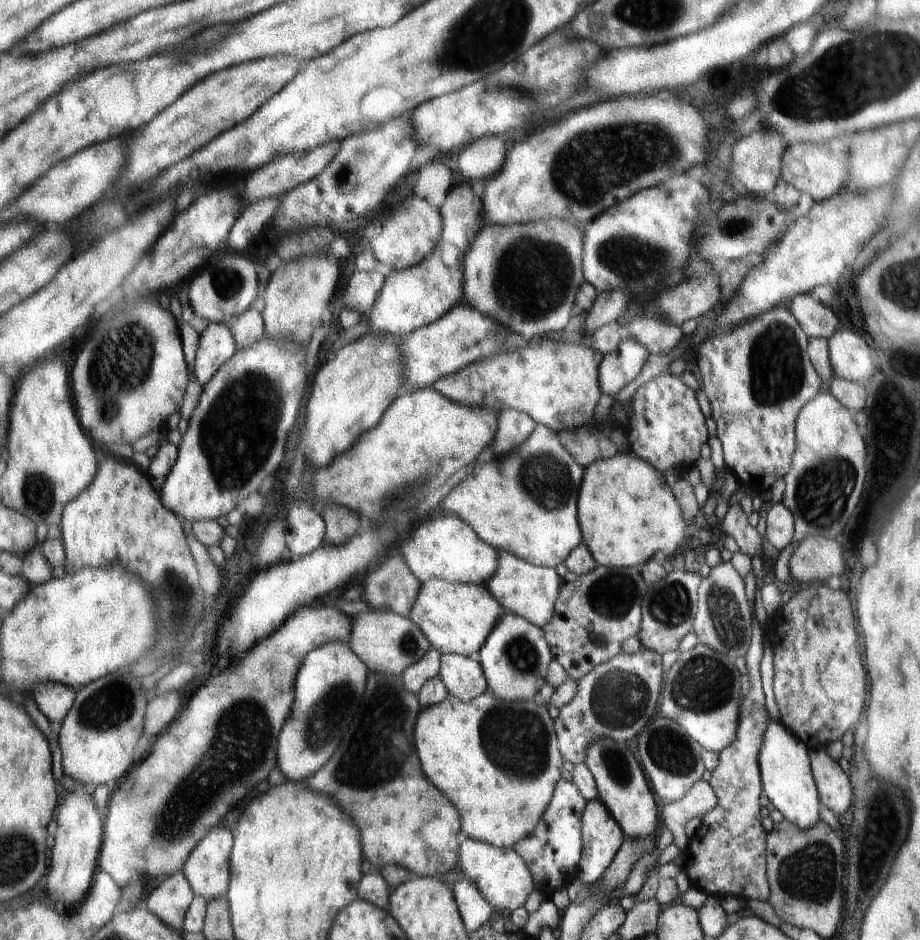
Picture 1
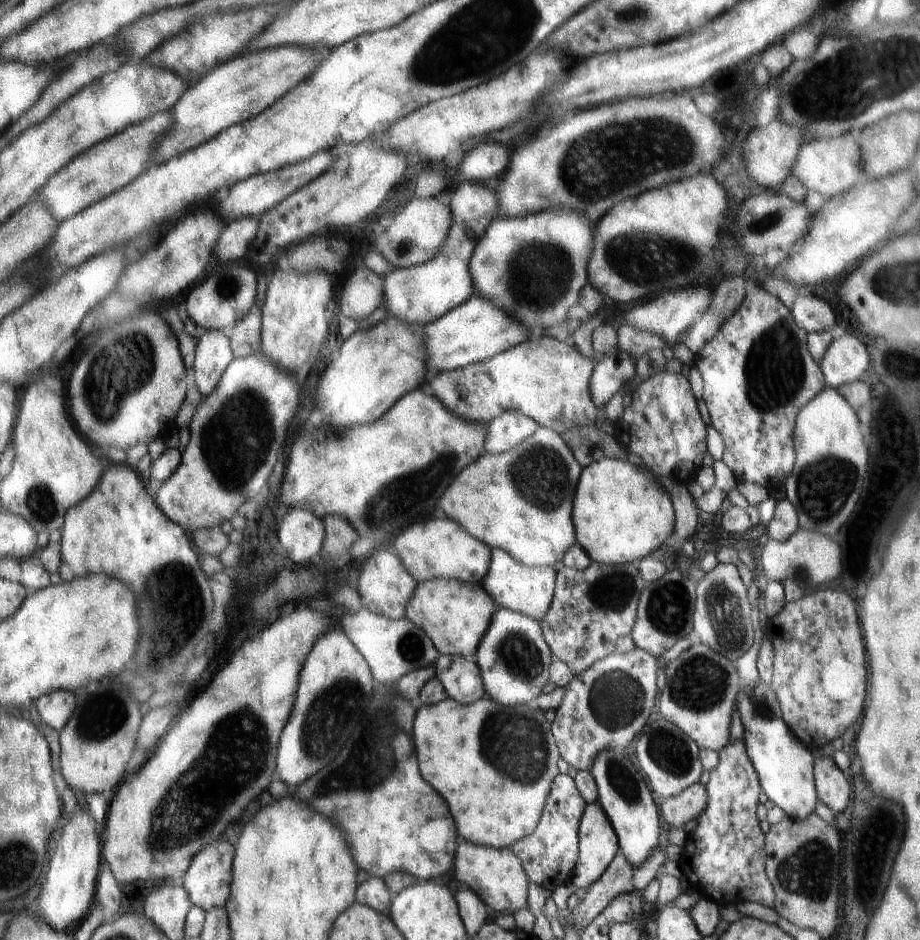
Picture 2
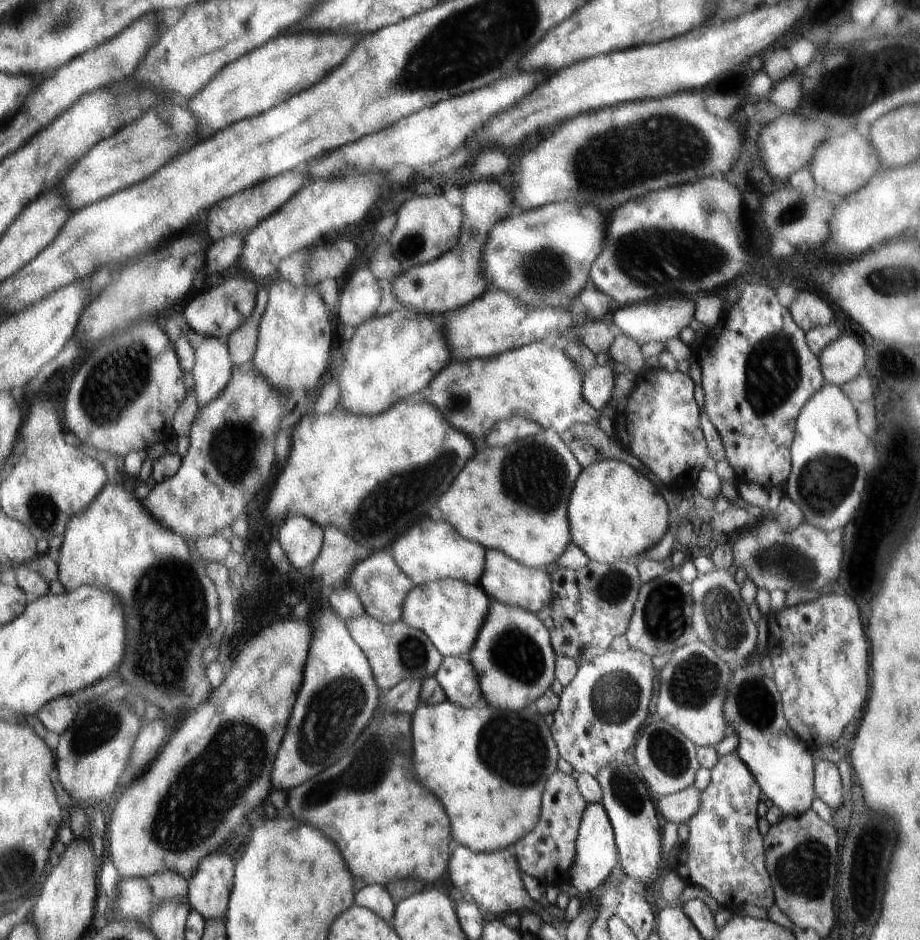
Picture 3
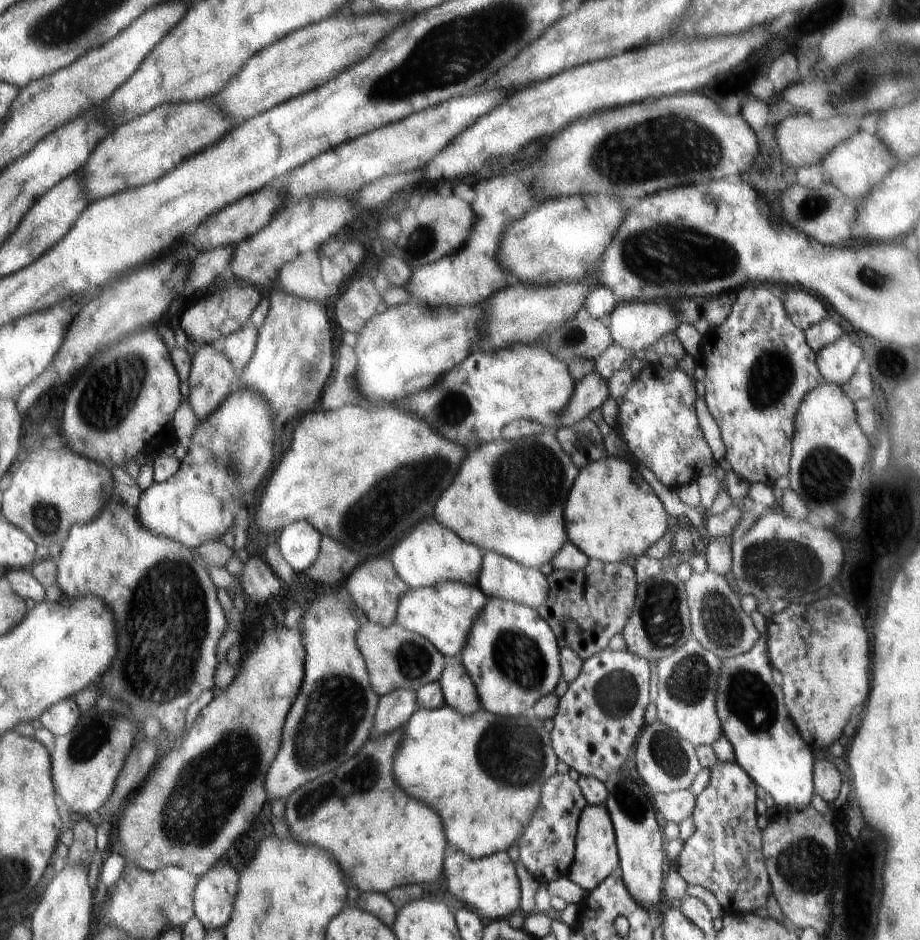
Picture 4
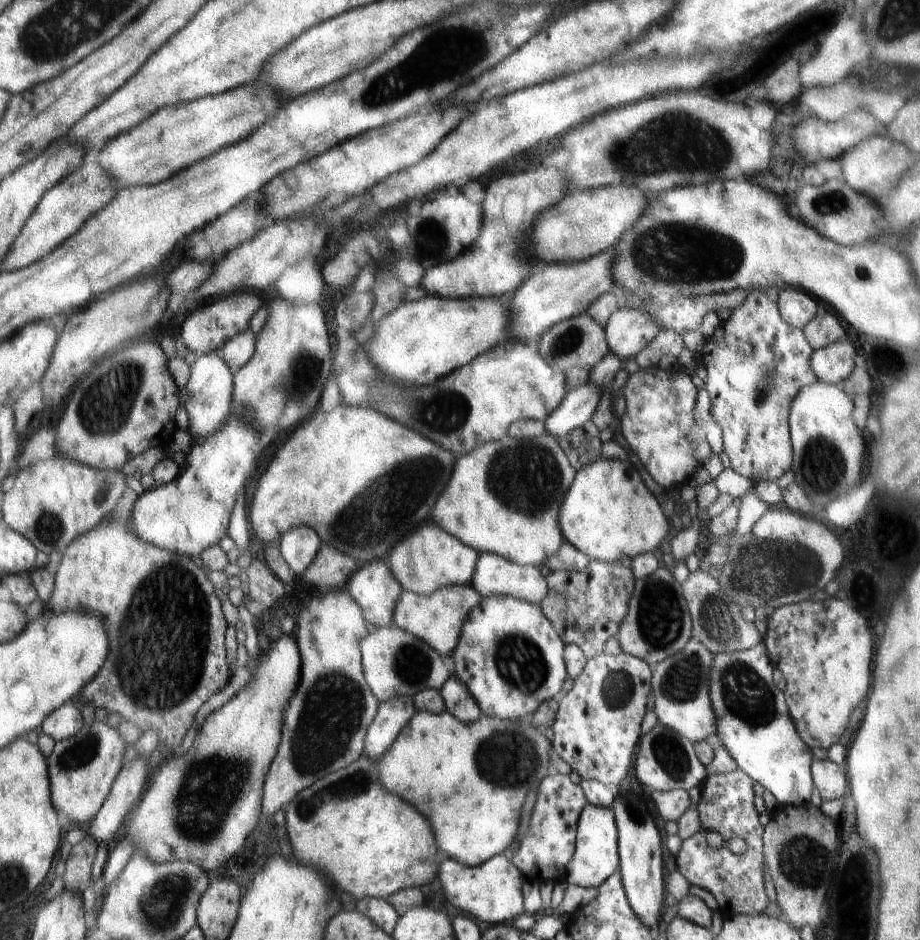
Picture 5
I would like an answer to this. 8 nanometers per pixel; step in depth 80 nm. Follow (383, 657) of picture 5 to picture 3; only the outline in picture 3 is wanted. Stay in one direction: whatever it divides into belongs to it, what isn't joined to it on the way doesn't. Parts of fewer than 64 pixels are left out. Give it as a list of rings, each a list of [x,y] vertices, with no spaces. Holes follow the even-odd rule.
[[[364,613],[360,618],[347,620],[349,633],[369,659],[377,686],[385,692],[402,681],[422,682],[438,670],[443,656],[432,641],[421,631],[400,620],[395,623],[381,623]]]

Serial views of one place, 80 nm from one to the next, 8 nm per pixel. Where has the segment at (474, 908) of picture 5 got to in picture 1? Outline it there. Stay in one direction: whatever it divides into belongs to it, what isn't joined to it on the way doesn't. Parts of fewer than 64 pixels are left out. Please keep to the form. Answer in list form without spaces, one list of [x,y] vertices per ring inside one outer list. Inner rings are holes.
[[[462,836],[461,865],[465,878],[472,881],[483,894],[493,910],[510,914],[513,910],[524,907],[526,898],[534,890],[532,874],[525,859],[513,848],[492,846],[490,843]]]

